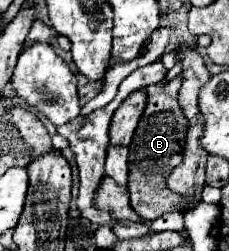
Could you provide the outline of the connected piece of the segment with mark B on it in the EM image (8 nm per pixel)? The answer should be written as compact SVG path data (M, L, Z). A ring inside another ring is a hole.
M176 77L170 83L158 83L146 87L146 91L150 93L150 101L130 143L130 157L128 157L130 201L134 211L144 221L154 221L160 215L178 209L178 205L186 201L186 197L178 197L176 193L170 193L170 189L166 189L166 177L176 167L176 163L182 161L182 149L186 143L186 129L188 129L188 121L176 99L178 89L180 89L180 77Z

